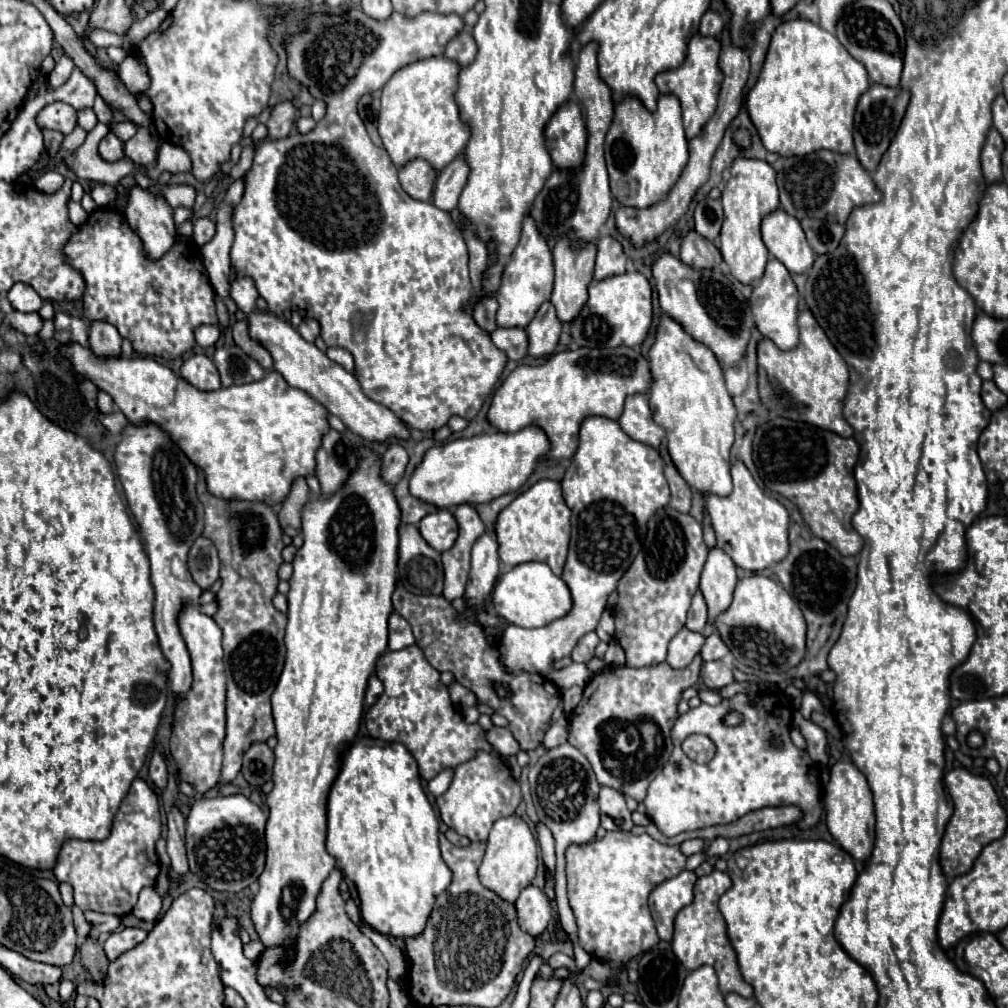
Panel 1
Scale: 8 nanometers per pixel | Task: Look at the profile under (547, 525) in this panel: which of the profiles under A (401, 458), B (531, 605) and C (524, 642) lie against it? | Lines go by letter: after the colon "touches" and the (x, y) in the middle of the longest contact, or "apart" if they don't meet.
A: apart
B: touches (537, 561)
C: touches (570, 526)

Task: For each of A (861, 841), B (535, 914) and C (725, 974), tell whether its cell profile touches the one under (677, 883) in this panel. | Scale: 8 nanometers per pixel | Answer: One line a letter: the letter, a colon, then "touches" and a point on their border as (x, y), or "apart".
A: apart
B: apart
C: touches (681, 909)

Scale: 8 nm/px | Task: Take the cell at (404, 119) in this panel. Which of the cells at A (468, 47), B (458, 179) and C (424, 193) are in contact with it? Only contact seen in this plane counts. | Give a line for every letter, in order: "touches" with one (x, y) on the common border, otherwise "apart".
A: touches (452, 59)
B: touches (450, 161)
C: touches (423, 159)

